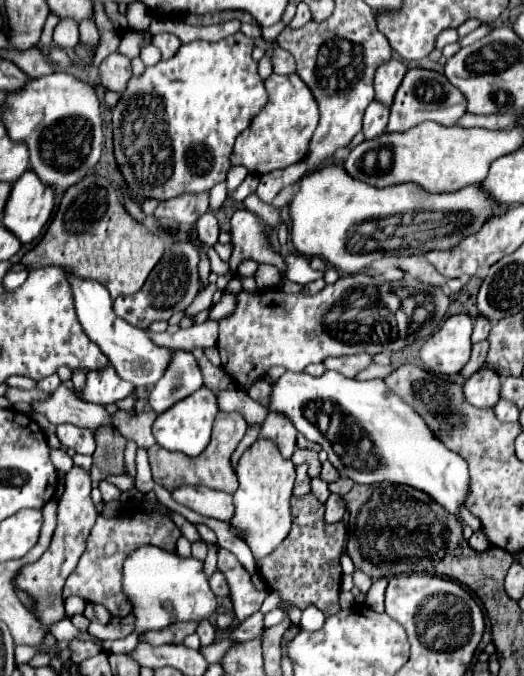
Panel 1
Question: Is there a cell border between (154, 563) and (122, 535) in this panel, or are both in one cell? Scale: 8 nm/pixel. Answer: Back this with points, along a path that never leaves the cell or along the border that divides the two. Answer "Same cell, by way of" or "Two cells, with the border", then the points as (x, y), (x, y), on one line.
Two cells, with the border (131, 613), (131, 605), (129, 605), (121, 587), (123, 563), (127, 555), (143, 545), (159, 546), (169, 552), (175, 552)

